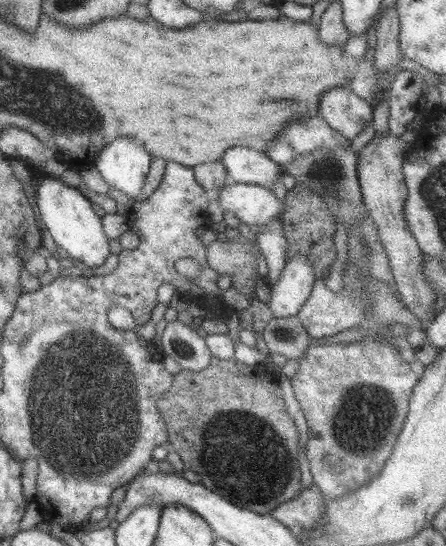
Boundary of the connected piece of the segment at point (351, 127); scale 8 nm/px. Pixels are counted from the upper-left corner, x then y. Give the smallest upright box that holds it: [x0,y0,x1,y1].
[319,86,373,142]

